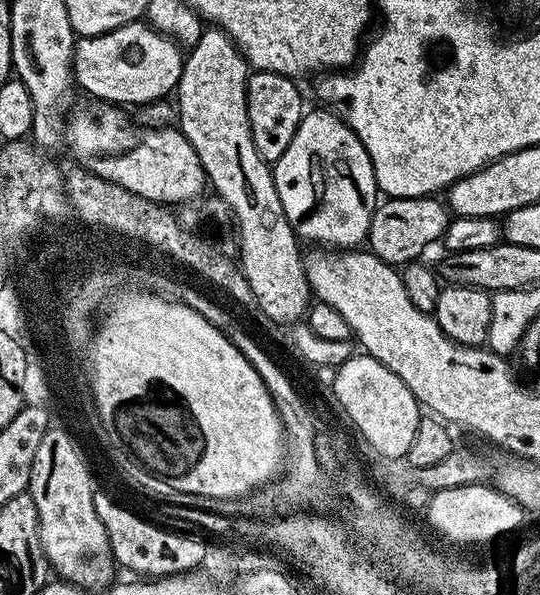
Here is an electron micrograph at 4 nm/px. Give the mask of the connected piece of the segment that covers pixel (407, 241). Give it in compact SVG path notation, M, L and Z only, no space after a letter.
M422 196L383 200L374 210L367 235L368 249L378 259L393 267L403 267L419 260L424 249L441 240L452 220L449 206L437 199L435 196Z

